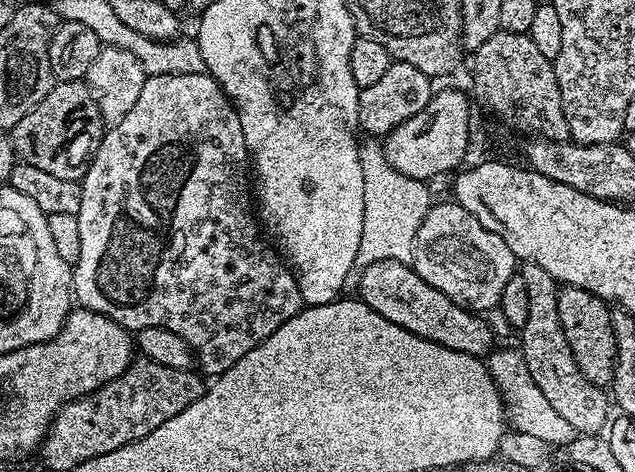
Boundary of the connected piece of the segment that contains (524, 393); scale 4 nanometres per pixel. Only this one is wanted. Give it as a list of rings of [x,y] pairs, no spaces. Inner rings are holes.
[[[495,347],[487,355],[486,365],[496,387],[500,390],[500,396],[505,404],[508,422],[512,430],[537,437],[538,440],[542,440],[543,443],[554,448],[556,446],[565,447],[576,438],[576,430],[558,415],[558,412],[551,407],[550,400],[539,391],[537,384],[534,383],[534,378],[530,376],[530,370],[526,367],[524,358],[515,347]]]

